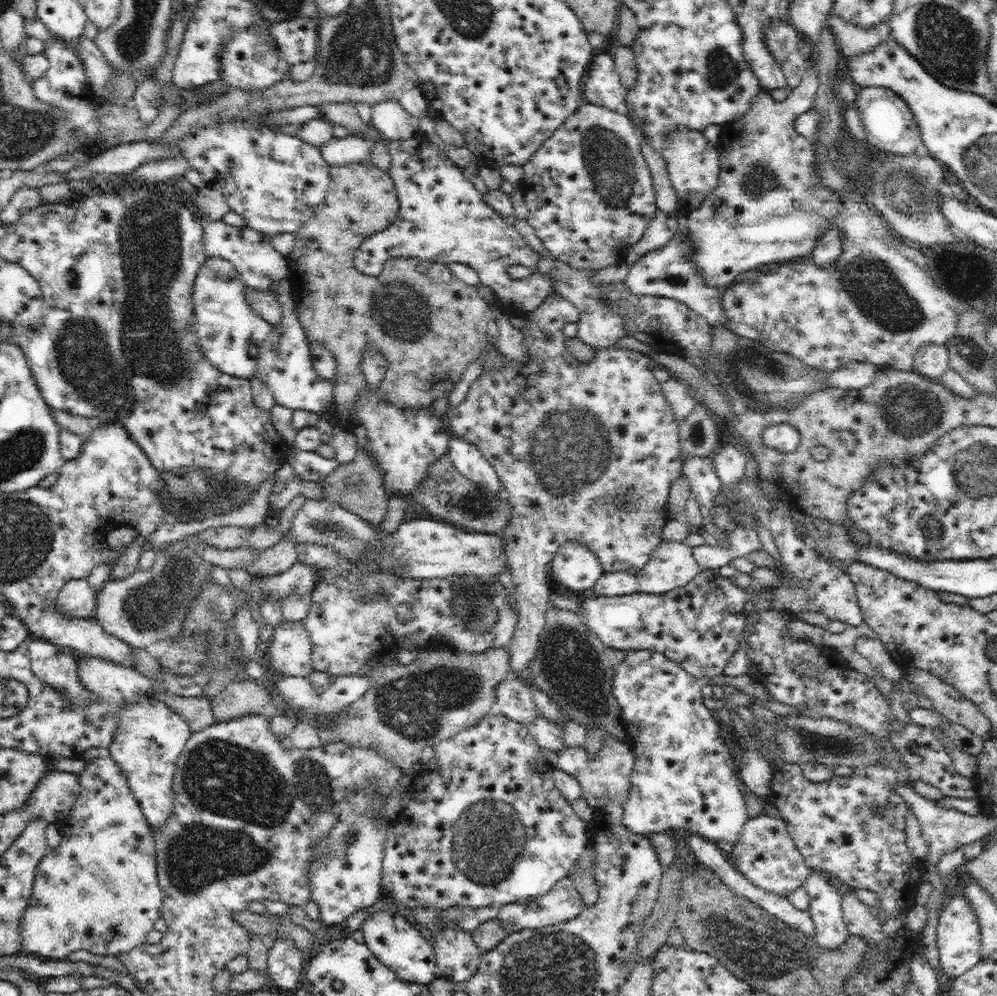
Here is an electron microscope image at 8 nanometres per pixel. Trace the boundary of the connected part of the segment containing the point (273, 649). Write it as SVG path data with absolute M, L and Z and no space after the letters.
M283 622L266 639L274 668L285 676L306 678L314 671L307 622Z

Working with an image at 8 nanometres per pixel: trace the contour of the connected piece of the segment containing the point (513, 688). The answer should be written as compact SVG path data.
M509 677L502 680L496 698L502 714L524 724L526 728L529 728L529 724L540 715L533 701L532 688L528 686L526 679Z

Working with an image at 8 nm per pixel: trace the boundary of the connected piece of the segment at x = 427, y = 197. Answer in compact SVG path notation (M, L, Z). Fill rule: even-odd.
M423 134L402 141L385 141L391 154L388 172L396 185L400 208L394 224L388 226L386 230L365 238L359 249L356 250L353 260L356 270L378 277L383 272L385 262L392 258L398 258L398 256L404 258L413 256L432 262L442 262L446 265L451 262L459 262L476 270L480 285L490 286L502 304L528 312L536 310L548 296L556 292L556 286L552 285L553 282L549 282L543 273L538 272L540 258L538 253L522 239L522 236L516 231L517 227L500 217L486 204L483 194L473 186L469 176L464 173L464 170L452 164L446 154L440 152ZM513 265L530 268L530 276L521 280L513 280L507 272L508 266Z

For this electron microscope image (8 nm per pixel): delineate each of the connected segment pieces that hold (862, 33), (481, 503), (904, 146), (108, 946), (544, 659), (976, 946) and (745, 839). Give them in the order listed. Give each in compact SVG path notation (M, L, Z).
M830 14L826 21L832 35L838 41L842 56L850 57L871 51L890 37L887 20L871 27L858 27L836 14Z
M448 453L436 459L427 470L427 477L418 483L409 497L419 502L439 520L464 528L471 533L502 533L511 519L512 507L505 494L487 492L459 473Z
M866 86L861 88L854 102L866 134L865 141L881 152L894 153L896 156L908 156L923 151L922 138L916 119L903 101L891 88Z
M103 752L99 758L87 762L84 770L79 774L79 783L81 786L80 794L74 803L72 812L58 824L62 833L62 840L56 848L50 849L47 854L40 860L40 864L34 872L34 884L32 897L24 910L24 916L20 920L20 935L22 940L22 950L25 953L53 960L65 960L69 954L76 950L87 950L92 954L100 954L100 956L118 956L118 954L126 954L133 948L146 943L146 936L153 929L153 924L161 917L161 906L163 905L164 893L160 889L160 883L157 875L156 866L156 847L155 838L153 837L153 829L146 820L138 801L134 798L133 792L128 784L127 776L122 769L112 761L112 757L107 752Z
M549 607L540 634L536 658L529 664L528 679L560 706L567 719L589 728L601 728L614 740L628 740L622 709L613 694L614 670L604 664L605 644L586 627L586 621L572 610Z
M958 894L951 895L939 914L937 925L937 945L941 968L952 979L970 970L981 960L980 925L974 909L967 899Z
M762 813L756 817L748 817L729 859L754 886L780 897L787 897L803 886L810 871L804 857L796 848L786 823L782 819Z

